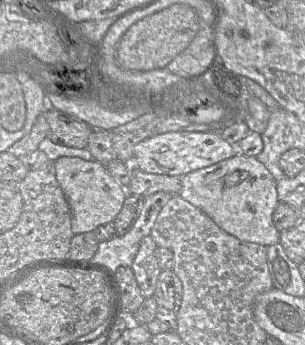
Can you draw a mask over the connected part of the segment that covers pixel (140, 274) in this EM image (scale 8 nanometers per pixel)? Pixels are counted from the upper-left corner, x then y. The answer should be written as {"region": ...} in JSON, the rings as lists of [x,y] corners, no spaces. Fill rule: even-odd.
{"region":[[[150,235],[144,237],[131,266],[144,298],[154,295],[157,280],[162,271],[156,258],[157,248],[157,244]]]}

